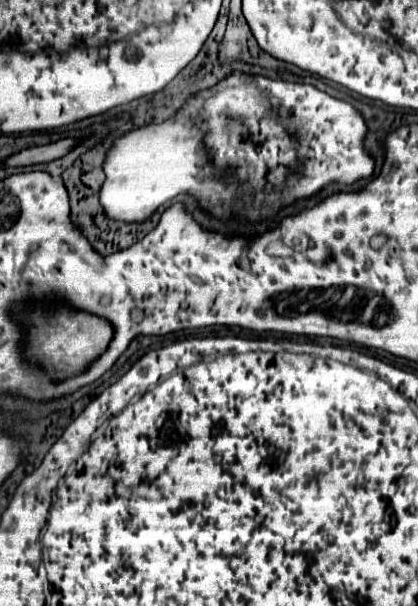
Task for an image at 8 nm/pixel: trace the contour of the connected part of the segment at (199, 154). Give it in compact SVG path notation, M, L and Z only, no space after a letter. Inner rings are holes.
M234 72L226 80L218 82L214 88L200 91L194 100L190 100L180 110L176 118L166 120L164 124L150 124L144 128L136 128L124 134L122 138L118 138L112 150L106 154L106 162L104 162L106 180L100 190L100 204L106 216L114 220L142 222L158 206L170 202L178 194L184 194L191 195L204 208L210 208L210 212L222 220L236 216L242 218L244 222L256 222L262 220L264 216L274 214L282 204L289 205L296 200L311 197L330 182L352 184L360 178L372 176L374 160L362 148L364 134L366 134L366 124L360 112L352 108L348 102L336 100L326 92L316 90L314 86L290 84L262 76L252 78ZM274 109L285 120L285 124L278 116L274 116ZM198 110L202 110L208 122L210 128L208 136L206 136L206 126L198 126L198 122L196 124L190 122L190 118L194 118ZM294 142L298 149L310 152L305 154L300 150L298 154ZM298 157L301 161L299 169L294 174L286 175L286 172L296 170Z

